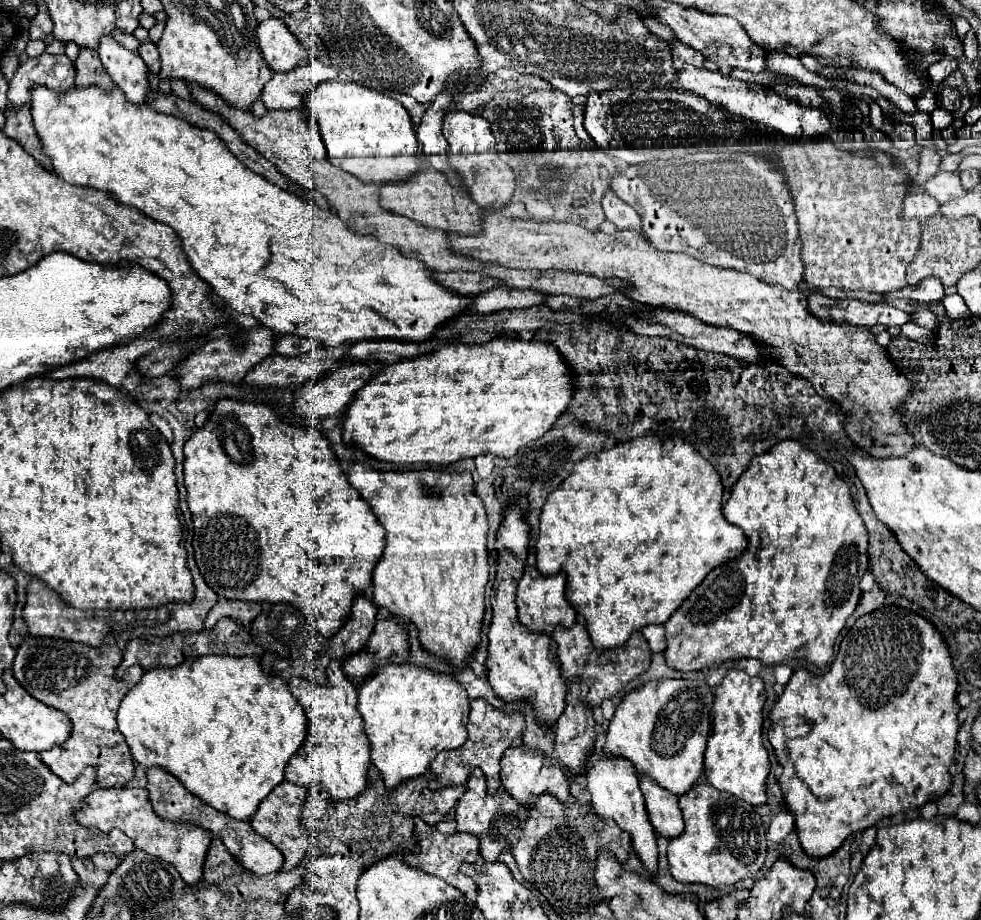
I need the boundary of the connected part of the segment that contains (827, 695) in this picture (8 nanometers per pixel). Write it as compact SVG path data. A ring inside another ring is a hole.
M882 606L874 612L858 618L856 624L850 628L850 632L846 632L846 636L840 644L840 650L828 672L816 676L806 668L798 668L792 674L792 678L784 686L784 692L780 694L778 702L770 710L772 728L768 732L768 740L774 746L776 758L784 768L784 772L780 776L780 786L784 792L786 806L796 818L794 824L796 824L800 844L808 854L826 856L828 852L834 852L848 836L852 836L868 826L874 826L882 816L906 814L908 810L918 808L924 802L928 802L930 798L942 796L950 790L950 786L952 786L950 764L956 754L956 736L960 730L960 720L958 720L960 706L956 702L956 694L958 694L958 672L952 664L952 654L950 654L950 648L948 648L942 632L938 632L936 626L932 622L928 622L926 618L922 618L920 614L916 614L908 608L900 608L900 606Z

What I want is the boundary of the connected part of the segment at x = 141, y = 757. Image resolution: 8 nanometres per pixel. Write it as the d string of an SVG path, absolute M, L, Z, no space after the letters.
M210 654L210 656L200 656L198 660L192 660L192 662L178 664L174 668L160 666L160 668L144 672L140 682L136 686L132 686L128 690L128 694L124 696L124 700L120 702L120 708L118 708L118 728L124 734L126 744L132 750L134 762L144 764L144 766L162 766L168 772L172 772L202 802L210 804L212 808L216 808L216 810L220 810L220 812L224 812L224 814L228 814L232 818L250 820L250 816L256 812L258 804L274 790L274 786L278 786L284 780L284 768L286 768L290 756L294 756L294 750L298 750L298 746L302 744L302 740L306 736L306 730L308 730L308 722L306 722L302 706L290 694L288 682L284 678L280 678L280 676L264 672L262 664L256 658L252 658L252 656L232 658L232 656L214 656L214 654Z

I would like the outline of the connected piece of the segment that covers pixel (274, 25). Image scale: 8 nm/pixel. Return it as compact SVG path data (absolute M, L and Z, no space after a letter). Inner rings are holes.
M268 18L254 28L256 46L274 72L288 72L308 58L302 44L290 34L280 18Z

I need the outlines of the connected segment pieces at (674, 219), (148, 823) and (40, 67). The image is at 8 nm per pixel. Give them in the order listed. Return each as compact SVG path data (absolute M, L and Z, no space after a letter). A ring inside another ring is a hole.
M708 148L708 150L698 150L694 154L686 154L682 158L652 160L652 162L630 166L624 172L618 172L612 178L612 190L618 198L622 198L636 212L640 212L644 236L650 240L650 244L654 244L654 248L658 248L662 252L684 252L684 254L690 254L698 260L706 260L706 264L750 272L750 274L758 276L760 280L766 280L770 284L780 284L780 286L786 286L786 288L796 288L796 284L802 280L802 262L800 262L800 256L798 256L800 238L798 238L798 224L796 224L796 216L794 216L794 204L790 200L790 194L788 194L788 188L784 184L782 174L776 172L760 154L754 154L754 152L738 154L738 152L724 152L724 150L718 150L718 148Z
M108 788L108 790L94 790L90 796L86 796L86 806L76 810L76 820L84 826L96 826L102 832L110 832L112 828L120 828L128 838L134 840L134 846L138 850L144 850L152 856L160 856L162 860L174 864L180 872L180 876L196 884L202 878L204 858L212 840L212 832L206 828L200 828L198 824L186 824L186 822L172 822L160 818L148 800L148 792L144 788Z
M42 52L38 58L28 58L20 62L8 90L8 100L12 106L22 106L30 102L28 90L34 84L48 84L54 90L66 90L74 86L74 64L66 54Z

